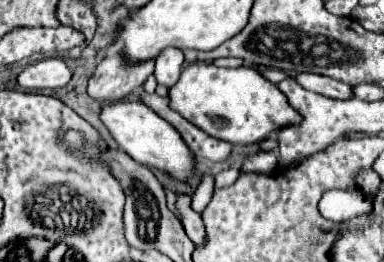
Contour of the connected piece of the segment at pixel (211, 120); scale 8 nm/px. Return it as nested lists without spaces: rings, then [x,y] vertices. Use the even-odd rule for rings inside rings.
[[[194,62],[186,66],[178,82],[168,92],[170,108],[208,136],[230,144],[258,144],[284,124],[296,124],[300,116],[288,104],[286,96],[254,68],[218,68],[214,64]]]

